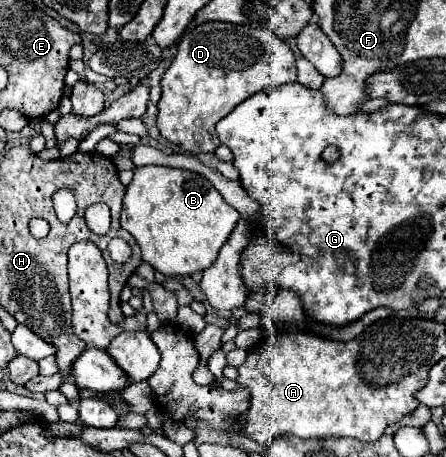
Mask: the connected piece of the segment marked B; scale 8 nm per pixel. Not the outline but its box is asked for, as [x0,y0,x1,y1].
[121,166,241,276]

